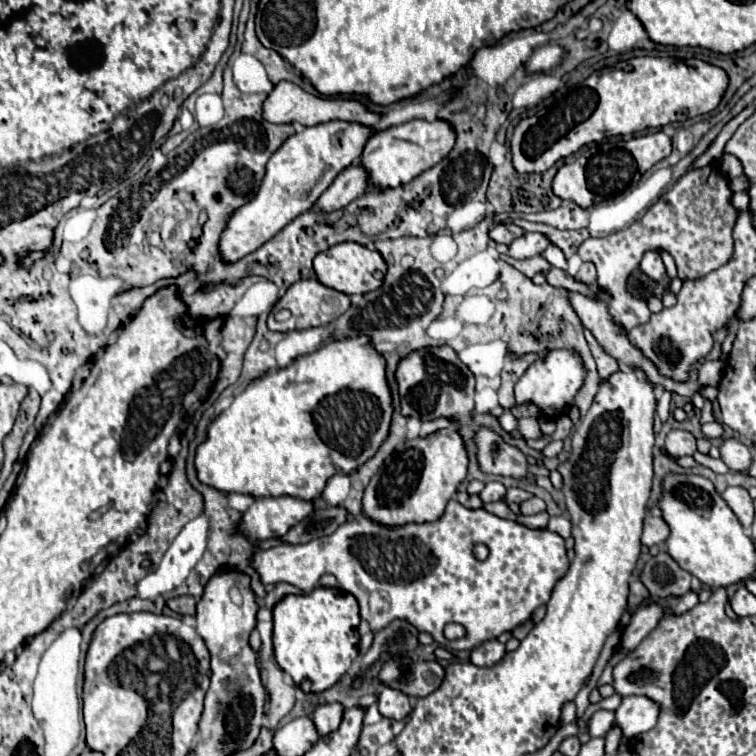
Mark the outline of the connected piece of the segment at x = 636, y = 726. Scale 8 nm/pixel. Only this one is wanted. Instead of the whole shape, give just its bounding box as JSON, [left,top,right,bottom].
[616,696,658,738]

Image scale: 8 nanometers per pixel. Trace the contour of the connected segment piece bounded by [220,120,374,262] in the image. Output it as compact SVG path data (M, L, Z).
M330 120L330 124L302 128L302 132L290 136L268 160L266 176L256 196L238 208L228 220L228 228L220 240L222 258L228 262L240 260L242 256L260 248L274 234L278 234L294 218L308 212L316 204L318 196L330 188L342 170L346 170L352 162L362 160L362 148L366 146L366 140L372 138L372 134L374 132L370 132L370 128L364 124Z

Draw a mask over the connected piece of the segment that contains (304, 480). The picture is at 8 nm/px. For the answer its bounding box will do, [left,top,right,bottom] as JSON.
[196,336,392,500]

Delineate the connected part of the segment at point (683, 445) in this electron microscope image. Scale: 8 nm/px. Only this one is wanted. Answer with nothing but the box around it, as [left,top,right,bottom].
[664,430,696,456]

